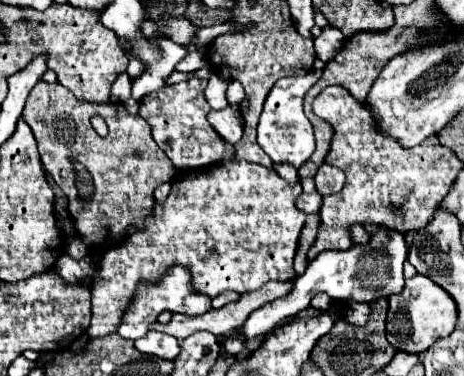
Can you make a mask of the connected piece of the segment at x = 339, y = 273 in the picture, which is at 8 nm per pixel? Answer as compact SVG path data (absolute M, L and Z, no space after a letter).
M375 226L371 234L371 242L367 244L353 244L349 250L325 250L317 254L303 276L295 280L295 288L283 296L277 298L261 308L257 308L247 322L241 326L247 340L255 340L257 336L265 336L273 330L273 326L303 308L309 306L315 294L325 292L333 300L355 300L355 302L375 302L379 298L389 298L391 294L401 292L403 288L403 262L407 260L407 244L405 234L397 230L389 230L385 226Z

